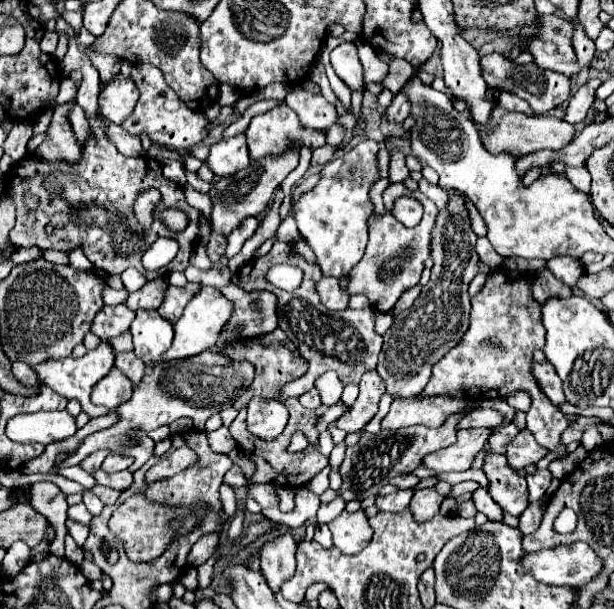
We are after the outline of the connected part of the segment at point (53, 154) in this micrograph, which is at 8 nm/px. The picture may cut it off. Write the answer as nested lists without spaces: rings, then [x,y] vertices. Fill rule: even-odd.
[[[68,104],[54,108],[46,140],[36,148],[36,156],[50,164],[76,164],[80,160],[80,144],[68,126]]]

